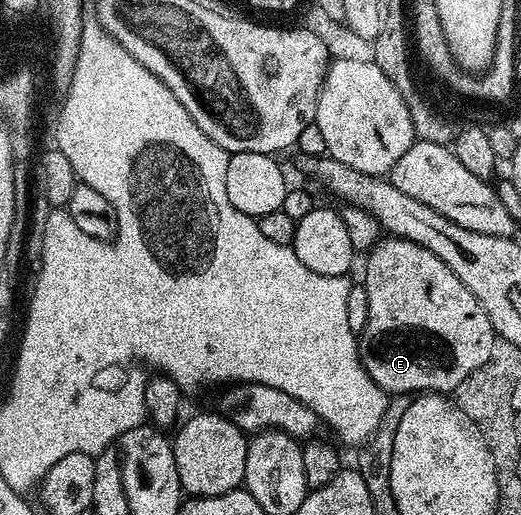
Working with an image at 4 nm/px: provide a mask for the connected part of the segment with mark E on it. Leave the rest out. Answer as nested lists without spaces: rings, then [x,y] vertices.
[[[382,238],[367,256],[368,322],[358,342],[364,370],[395,396],[453,394],[492,355],[496,333],[484,306],[432,250],[416,242]]]

